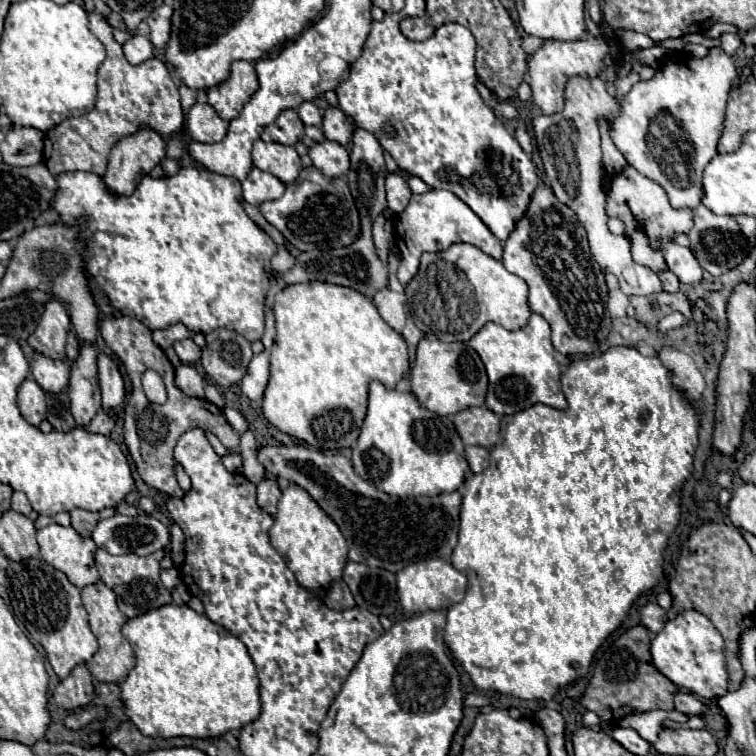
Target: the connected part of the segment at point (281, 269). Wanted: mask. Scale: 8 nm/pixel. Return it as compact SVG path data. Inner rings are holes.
M280 249L280 251L272 257L272 269L274 269L278 275L284 275L286 271L290 271L290 269L294 267L294 263L296 263L296 259L294 259L288 251L284 251L284 249Z

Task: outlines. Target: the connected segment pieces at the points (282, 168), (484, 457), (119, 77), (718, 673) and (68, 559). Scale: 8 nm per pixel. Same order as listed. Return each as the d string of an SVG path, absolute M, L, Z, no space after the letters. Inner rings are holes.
M258 139L252 149L252 161L258 169L272 173L284 185L294 183L300 173L300 157L296 149L282 143L264 143Z
M466 447L466 461L474 473L480 473L488 467L490 453L484 447Z
M90 13L90 31L106 47L106 59L98 69L98 99L88 115L66 119L46 133L44 163L54 177L78 169L104 175L114 143L138 133L140 129L152 129L164 139L184 135L184 111L180 105L178 85L172 81L166 65L156 57L142 65L130 65L120 43L116 43L112 35L112 25L102 13Z
M688 609L670 619L668 625L664 625L664 629L652 639L650 651L656 669L678 687L686 687L688 691L704 699L722 697L728 693L724 639L718 633L718 629L710 623L710 619L700 611Z
M54 523L38 529L38 545L42 559L62 571L78 589L100 579L94 565L96 543L92 539L84 539L72 527Z

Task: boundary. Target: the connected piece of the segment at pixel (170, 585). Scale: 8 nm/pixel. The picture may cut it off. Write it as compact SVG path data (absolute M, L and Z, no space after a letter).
M175 567L168 570L161 570L161 581L166 585L166 589L170 589L170 591L174 591L174 587L178 585L178 583L182 582L180 572Z

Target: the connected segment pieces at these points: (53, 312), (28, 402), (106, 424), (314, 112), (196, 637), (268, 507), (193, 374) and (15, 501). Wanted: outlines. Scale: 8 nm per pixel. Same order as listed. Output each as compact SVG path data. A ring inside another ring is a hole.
M56 299L44 305L44 313L38 321L36 331L30 335L28 343L36 351L44 351L44 355L52 355L54 359L66 359L66 335L70 329L70 317L64 305Z
M28 377L18 389L20 413L28 423L32 423L36 427L46 417L46 401L44 399L46 399L44 389L32 377Z
M100 409L98 413L96 413L96 417L92 419L92 423L86 427L88 431L92 431L92 433L102 433L102 435L110 435L110 431L114 429L114 417L112 415L108 415L104 409Z
M306 101L306 103L302 103L302 105L300 105L298 115L300 115L300 119L302 119L302 123L304 123L304 125L316 125L316 127L320 127L320 125L322 125L320 109L318 109L314 103L310 103L310 101Z
M168 603L136 619L128 619L122 635L130 641L136 657L136 667L120 683L124 711L130 721L148 737L164 739L180 737L206 739L218 737L228 731L242 729L260 715L258 677L246 645L230 635L224 627L212 623L206 615L198 615L188 605Z
M266 477L258 483L258 505L270 513L270 515L276 515L276 505L278 505L278 499L280 499L280 489L278 489L278 483L274 477Z
M192 365L176 367L176 387L190 397L204 397L204 379Z
M14 491L14 495L12 495L12 509L16 513L22 513L22 515L30 515L32 513L32 505L30 505L28 497L24 493L20 493L20 491Z

